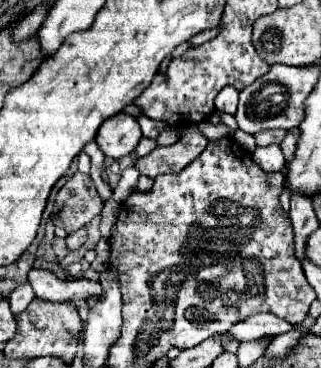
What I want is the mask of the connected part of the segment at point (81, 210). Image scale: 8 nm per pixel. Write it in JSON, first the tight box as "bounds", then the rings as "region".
{"bounds":[51,172,103,234],"region":[[[77,172],[59,190],[51,218],[55,226],[71,234],[89,224],[97,214],[101,214],[101,210],[103,200],[99,198],[91,176]]]}

